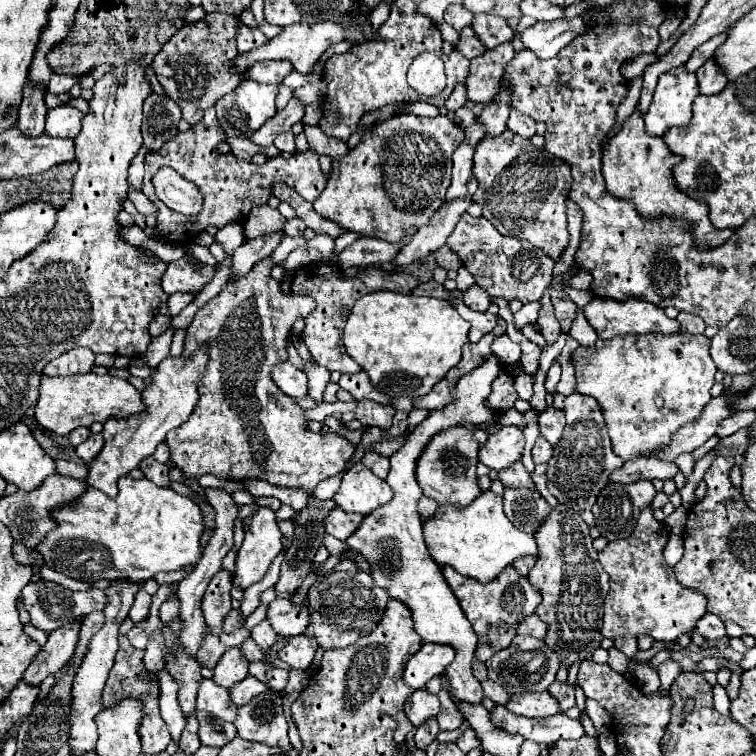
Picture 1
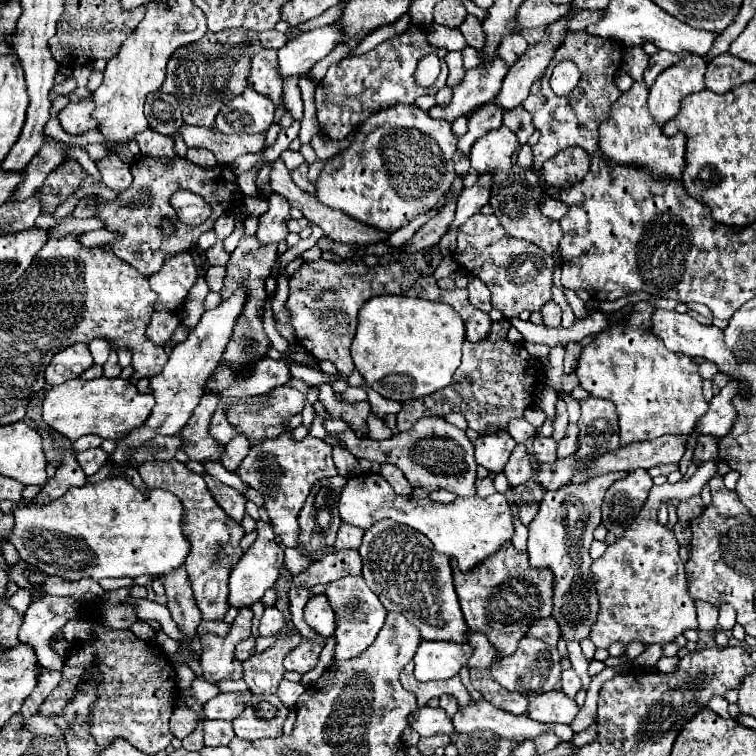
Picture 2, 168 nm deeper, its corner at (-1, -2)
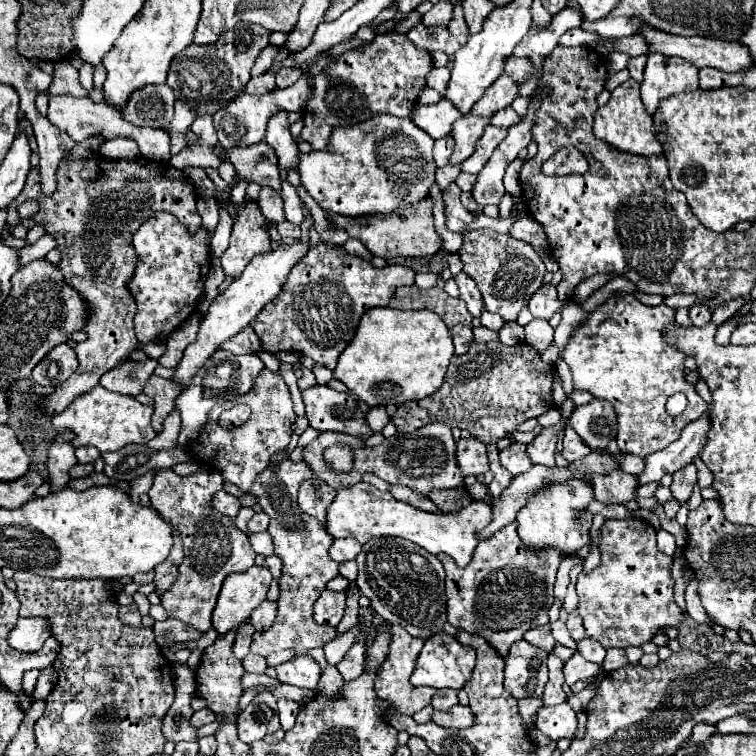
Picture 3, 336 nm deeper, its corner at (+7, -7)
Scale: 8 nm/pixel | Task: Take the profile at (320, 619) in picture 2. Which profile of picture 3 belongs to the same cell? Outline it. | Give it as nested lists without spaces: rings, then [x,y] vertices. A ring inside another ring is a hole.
[[[325,590],[321,598],[315,602],[315,622],[327,624],[327,626],[337,626],[345,614],[345,592],[331,592]]]

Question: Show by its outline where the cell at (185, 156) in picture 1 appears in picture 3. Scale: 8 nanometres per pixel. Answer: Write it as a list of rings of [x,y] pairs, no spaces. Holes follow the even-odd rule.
[[[99,152],[79,158],[65,156],[57,168],[57,190],[53,194],[43,194],[39,190],[39,182],[39,168],[31,168],[23,192],[7,208],[7,226],[23,224],[25,228],[33,228],[35,224],[41,224],[45,234],[57,240],[57,248],[61,252],[59,270],[63,270],[63,278],[67,278],[67,284],[75,286],[87,302],[87,322],[83,326],[87,340],[75,346],[79,368],[41,402],[43,416],[51,420],[77,396],[93,390],[99,384],[99,378],[125,362],[139,344],[133,332],[135,302],[129,292],[125,292],[137,262],[131,242],[135,230],[143,220],[151,218],[151,214],[169,212],[177,216],[191,234],[195,234],[201,228],[201,216],[197,212],[199,196],[189,178],[171,164],[151,162],[143,156],[133,160],[107,158]],[[31,198],[41,202],[41,210],[35,218],[21,220],[17,208]]]

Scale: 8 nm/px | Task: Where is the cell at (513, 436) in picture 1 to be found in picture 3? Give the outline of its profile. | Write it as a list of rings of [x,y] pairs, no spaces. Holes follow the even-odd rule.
[[[469,438],[469,440],[459,440],[457,442],[457,452],[455,452],[459,470],[463,476],[479,476],[485,474],[489,470],[489,460],[487,460],[487,450],[483,446],[483,442],[479,442],[477,438]]]

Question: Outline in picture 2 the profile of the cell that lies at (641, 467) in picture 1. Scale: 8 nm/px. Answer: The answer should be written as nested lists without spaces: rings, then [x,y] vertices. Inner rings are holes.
[[[605,473],[591,479],[585,485],[565,485],[559,491],[547,491],[541,499],[539,513],[529,523],[529,565],[533,569],[549,569],[553,573],[553,617],[559,621],[561,637],[571,641],[583,641],[591,633],[591,625],[599,613],[599,597],[591,581],[589,545],[593,531],[601,523],[601,501],[609,485],[629,473]]]

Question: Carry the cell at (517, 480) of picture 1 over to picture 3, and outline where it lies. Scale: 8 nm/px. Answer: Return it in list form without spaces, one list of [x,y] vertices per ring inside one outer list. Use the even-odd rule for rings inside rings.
[[[513,442],[509,448],[505,448],[505,450],[501,450],[501,464],[513,474],[513,476],[517,476],[517,474],[523,474],[523,472],[527,472],[533,464],[531,464],[531,460],[527,458],[527,444],[521,444],[521,442]]]

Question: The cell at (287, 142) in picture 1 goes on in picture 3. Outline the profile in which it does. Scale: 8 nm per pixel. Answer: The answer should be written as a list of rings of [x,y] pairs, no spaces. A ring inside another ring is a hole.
[[[283,182],[281,196],[283,196],[284,212],[287,220],[299,226],[303,222],[303,212],[301,212],[301,198],[299,198],[297,190],[289,182]]]

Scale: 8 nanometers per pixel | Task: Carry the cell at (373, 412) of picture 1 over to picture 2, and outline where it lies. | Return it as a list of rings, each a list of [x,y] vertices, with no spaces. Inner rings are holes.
[[[321,383],[319,385],[319,399],[323,401],[325,409],[331,413],[331,417],[343,419],[351,425],[353,431],[367,431],[367,417],[371,413],[371,405],[367,401],[361,403],[339,403],[333,395],[331,385]]]

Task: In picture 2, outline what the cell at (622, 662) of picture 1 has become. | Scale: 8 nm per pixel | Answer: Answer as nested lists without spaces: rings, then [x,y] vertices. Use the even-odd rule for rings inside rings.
[[[605,667],[599,675],[595,675],[595,677],[591,679],[591,685],[589,685],[589,689],[587,689],[585,705],[579,709],[575,721],[571,723],[571,729],[573,729],[575,733],[579,733],[579,731],[583,731],[583,729],[587,729],[589,725],[595,723],[595,717],[597,717],[597,693],[599,693],[601,685],[603,685],[607,679],[613,679],[613,677],[619,675],[619,673],[621,673],[621,669],[617,669],[617,667]]]

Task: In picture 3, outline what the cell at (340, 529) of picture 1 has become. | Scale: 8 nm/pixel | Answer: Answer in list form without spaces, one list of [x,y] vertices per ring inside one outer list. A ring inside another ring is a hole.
[[[345,538],[345,540],[335,540],[331,544],[329,556],[335,562],[347,562],[347,560],[355,560],[359,550],[361,550],[361,544],[355,542],[355,538]]]

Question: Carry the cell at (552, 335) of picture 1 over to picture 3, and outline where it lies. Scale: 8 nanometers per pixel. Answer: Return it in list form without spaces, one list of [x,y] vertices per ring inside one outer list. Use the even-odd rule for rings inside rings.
[[[543,284],[529,300],[529,310],[535,318],[549,320],[557,310],[561,310],[563,302],[557,298],[557,286],[555,284]]]

